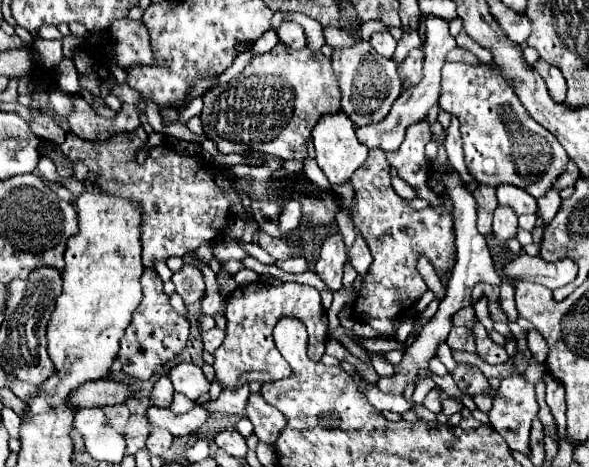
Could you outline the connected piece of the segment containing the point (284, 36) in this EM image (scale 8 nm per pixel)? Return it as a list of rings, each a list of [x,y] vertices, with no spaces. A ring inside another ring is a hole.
[[[282,21],[280,27],[276,27],[276,33],[284,45],[290,45],[292,49],[304,47],[304,31],[298,23],[292,21]]]

